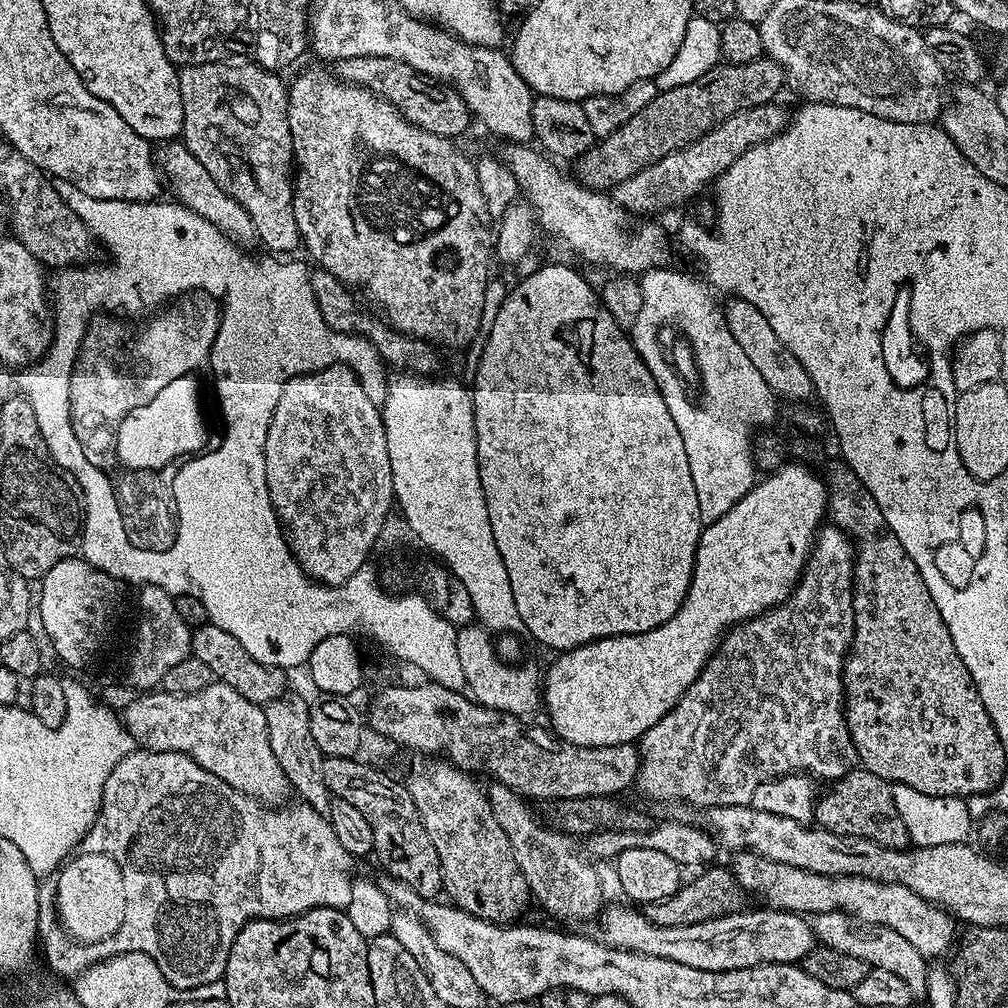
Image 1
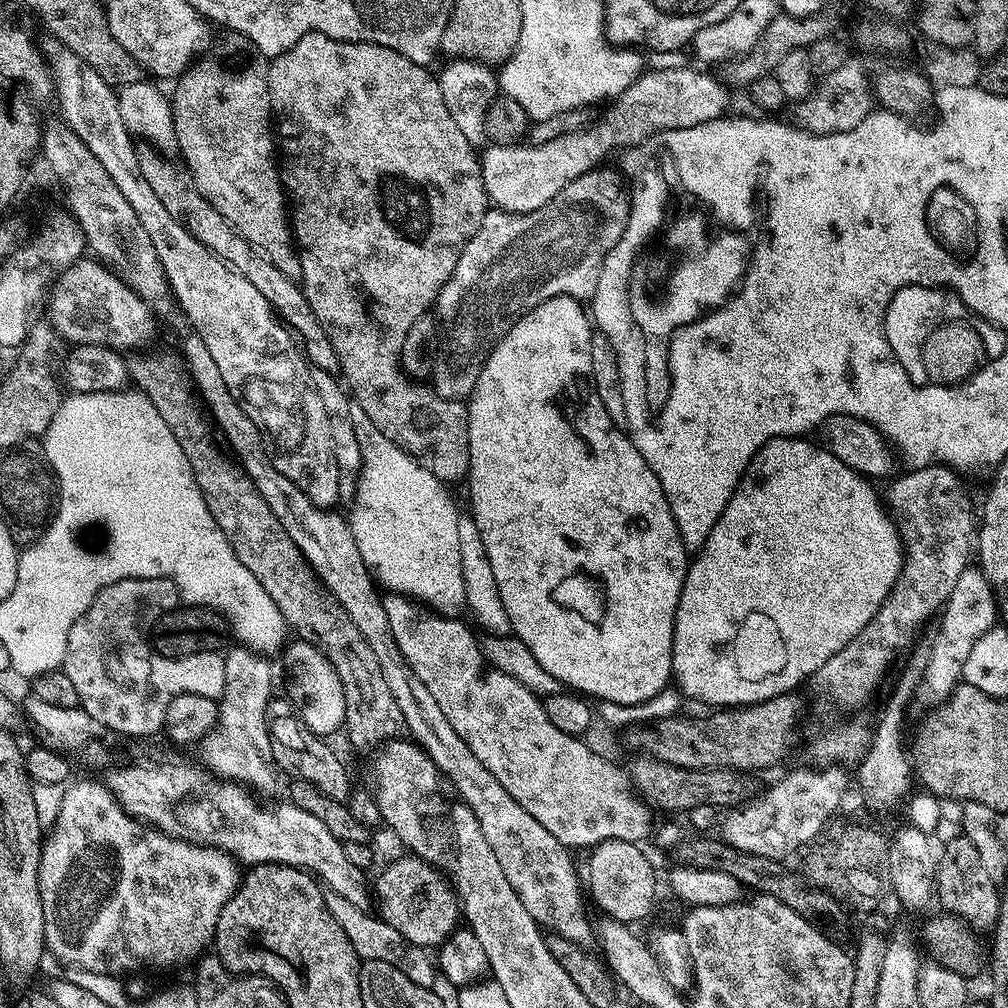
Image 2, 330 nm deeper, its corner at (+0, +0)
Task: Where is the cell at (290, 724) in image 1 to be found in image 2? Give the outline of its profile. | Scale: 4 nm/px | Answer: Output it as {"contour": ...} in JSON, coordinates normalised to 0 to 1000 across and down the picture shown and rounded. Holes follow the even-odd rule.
{"contour":[[[323,883],[321,894],[324,903],[330,908],[335,919],[339,921],[344,933],[351,940],[353,948],[358,953],[384,954],[393,962],[399,963],[399,966],[402,966],[403,970],[406,970],[407,974],[411,974],[412,977],[426,982],[432,979],[430,976],[432,972],[435,972],[435,964],[430,949],[428,952],[425,948],[427,946],[424,941],[399,931],[399,927],[396,927],[395,923],[382,916],[377,910],[371,907],[365,909],[366,906],[362,902],[351,899],[337,887]]]}

